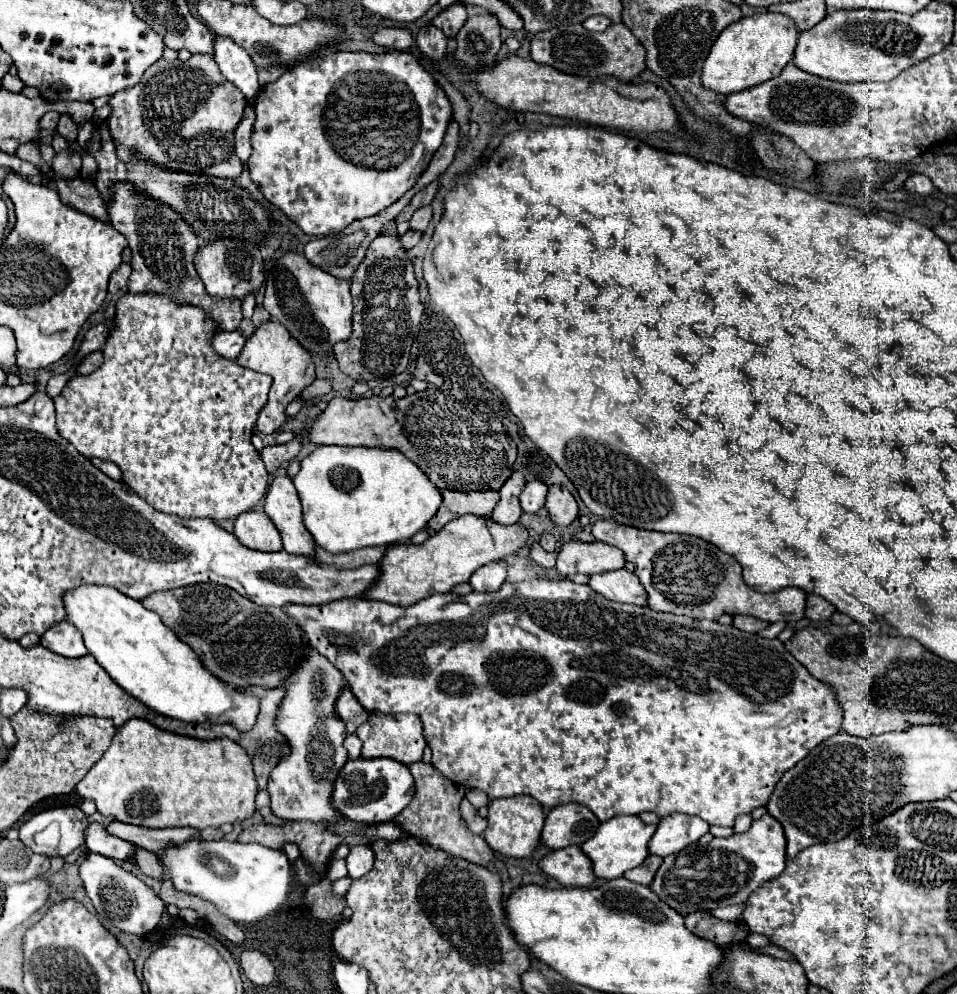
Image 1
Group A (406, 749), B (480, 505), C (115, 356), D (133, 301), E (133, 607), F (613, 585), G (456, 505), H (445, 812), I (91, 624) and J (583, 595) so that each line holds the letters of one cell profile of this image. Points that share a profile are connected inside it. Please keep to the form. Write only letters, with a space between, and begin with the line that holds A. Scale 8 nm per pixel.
A
B G
C D
E I
F
H
J

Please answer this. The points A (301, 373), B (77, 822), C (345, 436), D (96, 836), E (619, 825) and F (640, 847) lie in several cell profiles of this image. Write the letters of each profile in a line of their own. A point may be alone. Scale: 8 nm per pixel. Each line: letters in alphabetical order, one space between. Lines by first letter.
A
B
C
D
E F

